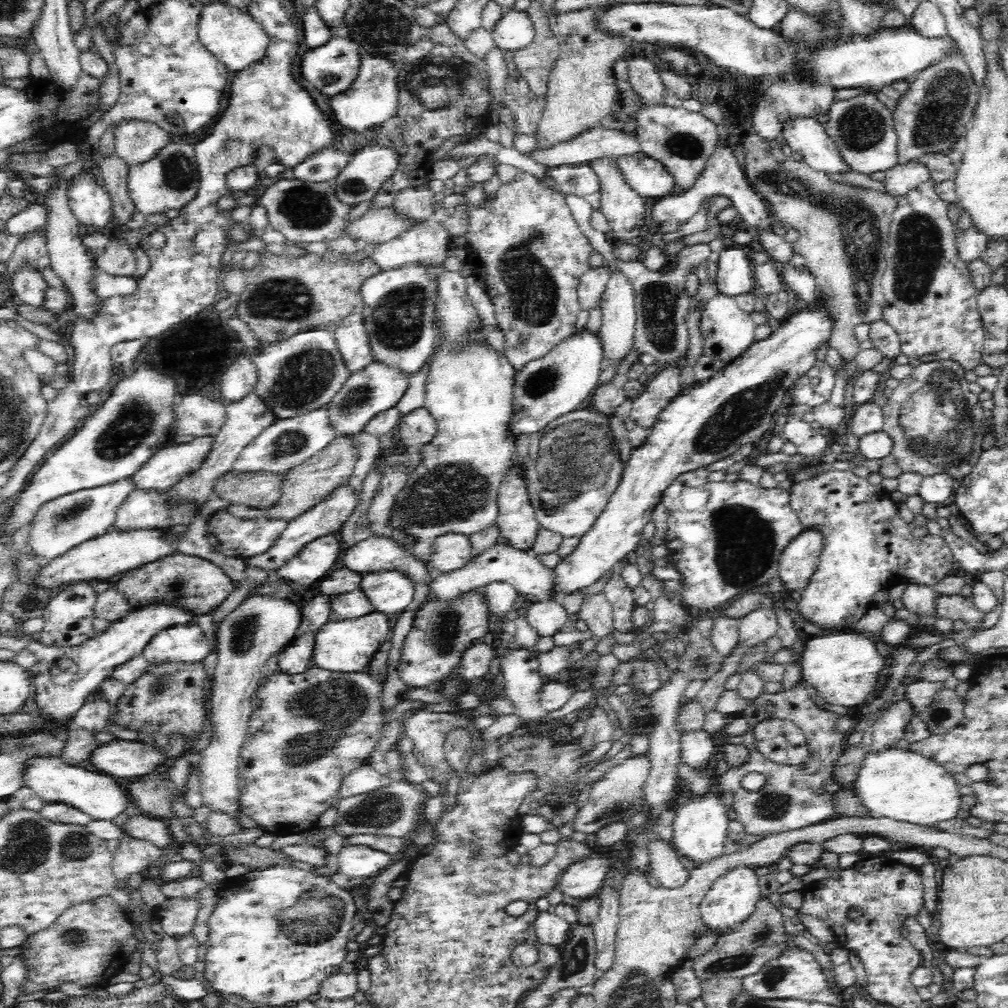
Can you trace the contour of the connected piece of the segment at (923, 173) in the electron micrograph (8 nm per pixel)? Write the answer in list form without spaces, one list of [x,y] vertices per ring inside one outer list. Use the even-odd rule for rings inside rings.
[[[910,161],[908,164],[899,162],[894,168],[884,171],[884,193],[902,200],[903,196],[912,194],[915,188],[923,181],[930,179],[930,171],[918,161]]]

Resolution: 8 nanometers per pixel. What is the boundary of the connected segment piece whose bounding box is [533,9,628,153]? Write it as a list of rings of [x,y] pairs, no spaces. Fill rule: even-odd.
[[[598,9],[552,13],[548,16],[549,27],[559,40],[559,49],[561,51],[554,70],[549,76],[547,94],[545,95],[547,98],[546,106],[544,106],[536,130],[534,130],[534,151],[540,151],[541,153],[574,140],[583,132],[594,128],[602,118],[612,112],[614,96],[616,96],[616,85],[614,85],[610,66],[612,66],[614,60],[623,58],[628,45],[622,39],[606,37],[606,35],[602,37],[596,31],[592,31],[594,30],[594,10]]]

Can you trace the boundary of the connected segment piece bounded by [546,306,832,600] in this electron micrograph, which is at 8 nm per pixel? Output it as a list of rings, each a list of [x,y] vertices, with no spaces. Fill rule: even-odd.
[[[817,306],[813,311],[798,310],[797,313],[764,342],[756,342],[748,352],[738,360],[728,365],[724,370],[717,372],[704,382],[694,382],[687,392],[674,399],[661,412],[660,423],[652,430],[647,442],[634,448],[631,457],[627,460],[626,472],[623,472],[620,486],[610,502],[605,506],[602,514],[595,520],[593,527],[581,538],[578,546],[565,556],[552,569],[552,584],[546,592],[546,599],[556,598],[580,592],[596,584],[606,572],[618,567],[628,552],[636,549],[644,525],[650,521],[654,507],[663,499],[663,494],[682,473],[694,471],[699,467],[730,456],[737,448],[748,442],[760,440],[762,434],[770,429],[773,416],[781,410],[782,398],[786,388],[802,376],[817,360],[816,350],[821,345],[828,344],[832,332],[832,323],[824,314],[824,309]]]

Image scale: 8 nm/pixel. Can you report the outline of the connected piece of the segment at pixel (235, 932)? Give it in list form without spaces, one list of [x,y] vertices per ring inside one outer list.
[[[301,865],[249,871],[238,878],[225,880],[221,890],[217,893],[217,897],[218,904],[216,904],[216,908],[209,920],[210,936],[207,944],[207,955],[205,956],[205,977],[217,991],[236,994],[250,1002],[258,1002],[258,1004],[270,1007],[288,1006],[290,1002],[298,1004],[298,1002],[308,1000],[312,994],[319,992],[322,981],[328,976],[340,973],[340,965],[344,962],[348,952],[346,944],[348,944],[348,938],[351,935],[356,905],[354,905],[354,898],[350,892],[336,886],[329,877],[317,875],[308,867],[301,867]]]

